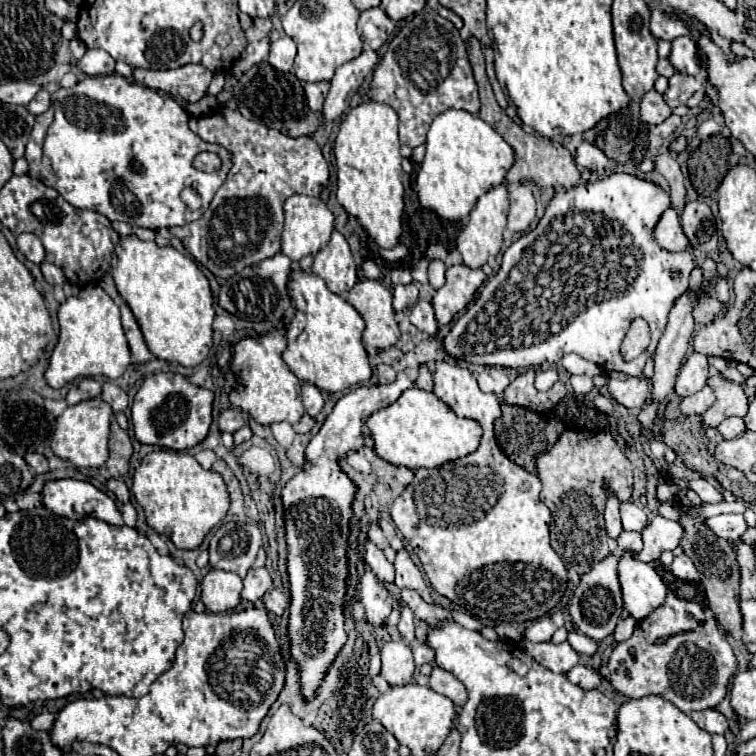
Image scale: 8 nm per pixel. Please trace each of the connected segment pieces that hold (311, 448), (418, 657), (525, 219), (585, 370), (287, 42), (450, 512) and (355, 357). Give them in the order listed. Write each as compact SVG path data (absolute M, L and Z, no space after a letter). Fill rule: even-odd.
M398 373L396 381L390 385L372 385L372 387L358 387L350 393L346 393L334 407L334 411L326 417L324 425L320 427L320 431L316 433L316 437L308 443L304 455L306 455L306 463L310 467L304 467L304 471L296 473L280 491L282 497L282 507L290 509L290 501L314 501L314 497L326 497L326 501L330 501L330 505L334 505L334 509L338 509L338 513L342 513L342 521L346 521L346 517L352 519L352 503L356 499L356 491L358 487L352 483L352 479L340 469L340 459L350 453L356 451L364 445L364 437L370 435L368 427L366 427L366 419L374 413L380 411L384 407L388 407L390 403L394 403L402 391L410 389L412 383L408 379L406 373Z
M414 645L414 661L416 665L424 665L424 663L434 663L434 651L428 645Z
M518 185L510 189L510 213L508 213L508 229L514 233L522 233L530 227L536 215L536 201L526 185Z
M568 353L562 357L562 365L564 369L570 373L570 375L588 375L588 377L596 377L596 375L602 375L604 371L592 363L592 361L586 361L582 357L578 357L576 353Z
M286 35L286 37L280 37L278 41L274 41L270 45L270 55L268 55L268 63L278 69L278 71L292 71L294 67L294 57L296 57L296 45L294 41Z
M436 361L434 365L434 393L450 405L456 415L478 419L484 437L478 451L472 455L436 469L416 469L414 481L392 505L392 519L412 545L424 573L440 595L462 605L476 619L516 623L542 619L560 603L566 591L568 573L564 561L550 545L550 511L538 497L542 489L540 479L512 463L496 445L494 421L502 415L500 407L504 399L480 391L476 377L468 369L444 361Z
M302 269L292 271L288 289L298 309L288 327L288 347L282 355L290 371L300 381L310 383L326 393L338 393L354 383L368 381L372 377L372 367L362 343L366 325L358 311L340 295L328 291L326 283L318 275L306 275Z

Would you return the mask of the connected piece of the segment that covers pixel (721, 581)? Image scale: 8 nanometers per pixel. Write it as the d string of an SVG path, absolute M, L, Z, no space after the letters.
M686 515L686 517L680 519L680 525L686 529L686 533L680 541L680 547L692 559L692 563L696 565L696 569L700 573L700 583L704 585L708 607L712 609L712 613L716 615L716 619L718 619L718 623L724 631L728 631L728 633L740 631L742 629L740 593L738 593L738 589L740 589L740 569L738 569L736 553L732 551L728 541L722 541L720 537L714 537L714 533L710 533L710 529L706 529L702 519Z

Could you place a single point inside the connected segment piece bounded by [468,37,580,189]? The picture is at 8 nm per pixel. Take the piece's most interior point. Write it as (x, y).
(545, 163)

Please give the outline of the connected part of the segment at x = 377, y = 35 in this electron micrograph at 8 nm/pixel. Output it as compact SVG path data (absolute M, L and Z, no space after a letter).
M372 7L368 11L362 11L358 21L358 33L364 45L370 49L380 49L394 33L394 27L396 27L394 21L390 21L390 17L382 7Z

